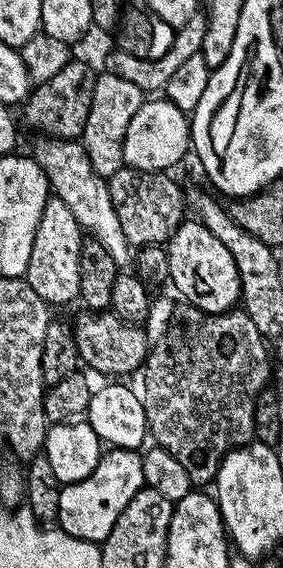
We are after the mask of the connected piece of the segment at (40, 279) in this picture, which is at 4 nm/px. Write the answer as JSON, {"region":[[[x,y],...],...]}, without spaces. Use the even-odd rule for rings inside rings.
{"region":[[[50,197],[43,208],[35,240],[31,244],[31,260],[27,264],[24,280],[28,286],[35,288],[39,296],[50,307],[65,306],[68,302],[80,299],[80,250],[83,241],[83,229],[76,222],[74,213],[63,200]]]}

